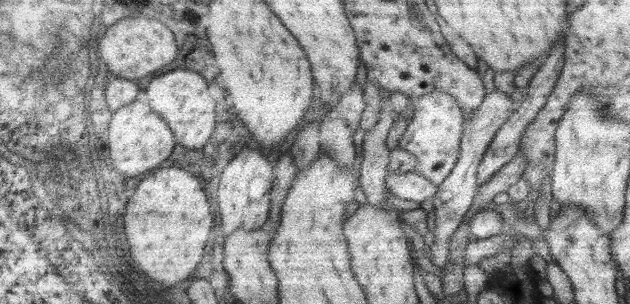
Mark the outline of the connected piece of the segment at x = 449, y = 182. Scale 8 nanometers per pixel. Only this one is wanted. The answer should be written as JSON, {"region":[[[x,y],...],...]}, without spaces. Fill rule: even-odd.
{"region":[[[496,90],[488,94],[485,93],[478,108],[463,123],[458,160],[450,169],[448,176],[436,186],[437,191],[434,193],[434,197],[432,197],[434,223],[436,226],[433,229],[434,242],[428,246],[428,256],[430,261],[440,269],[440,275],[438,276],[440,280],[444,277],[444,263],[448,259],[448,239],[450,239],[452,233],[461,224],[464,214],[466,214],[470,203],[472,203],[474,193],[476,193],[478,181],[476,181],[475,172],[478,163],[482,159],[482,155],[485,155],[486,147],[488,147],[488,143],[492,140],[494,133],[498,130],[500,124],[509,117],[513,109],[514,102],[512,102],[510,97],[505,96],[504,93],[497,92]]]}

